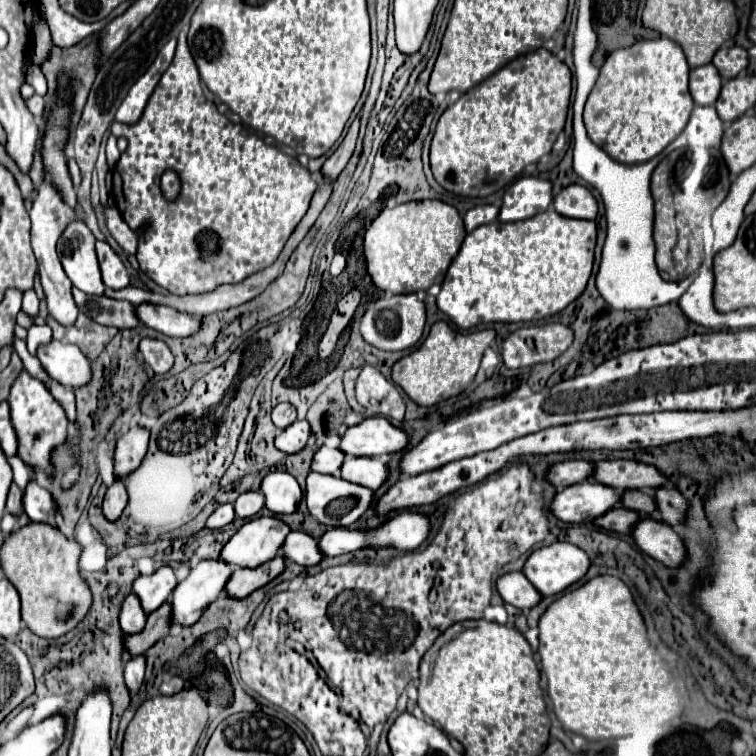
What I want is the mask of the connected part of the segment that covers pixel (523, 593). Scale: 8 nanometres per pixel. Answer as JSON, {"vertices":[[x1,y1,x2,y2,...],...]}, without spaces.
{"vertices":[[509,572,497,578,497,592,505,604,511,604,519,610,533,608,541,594,533,588,533,584,521,572]]}

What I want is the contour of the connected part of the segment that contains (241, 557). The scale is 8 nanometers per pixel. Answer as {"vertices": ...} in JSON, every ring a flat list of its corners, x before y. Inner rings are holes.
{"vertices":[[255,516,245,522,221,550,221,560,231,566,257,568,281,552,289,526,275,516]]}

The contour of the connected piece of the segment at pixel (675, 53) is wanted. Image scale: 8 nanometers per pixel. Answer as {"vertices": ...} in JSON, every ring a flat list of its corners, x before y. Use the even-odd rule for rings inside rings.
{"vertices":[[669,38,639,40,631,48,611,52,585,104,583,120,589,138,617,162,639,164,651,160,689,122,693,98,687,80,689,64,685,54]]}

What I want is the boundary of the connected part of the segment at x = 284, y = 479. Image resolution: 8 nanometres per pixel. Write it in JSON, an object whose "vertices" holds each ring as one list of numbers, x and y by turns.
{"vertices":[[271,472,261,482,265,506,273,514,293,514,303,498,299,482,289,472]]}

